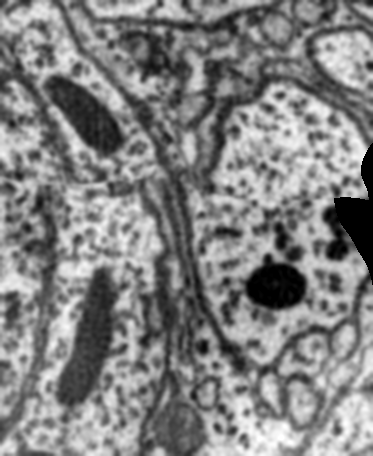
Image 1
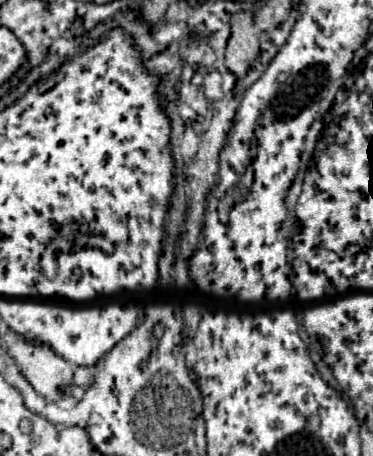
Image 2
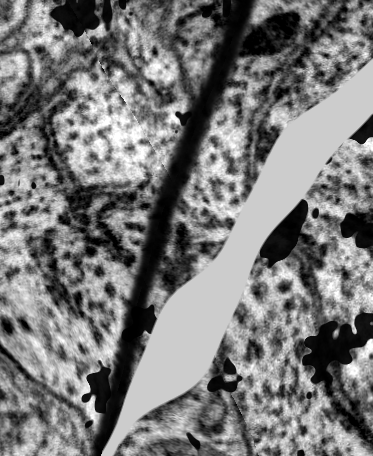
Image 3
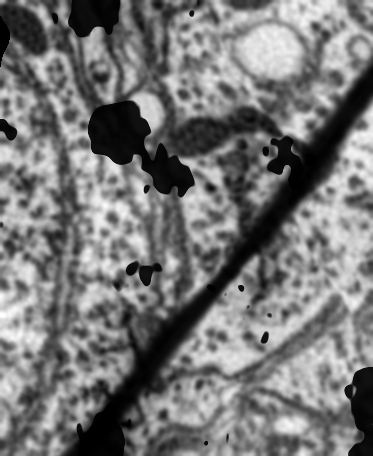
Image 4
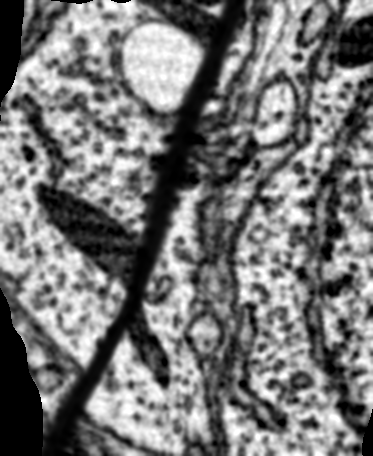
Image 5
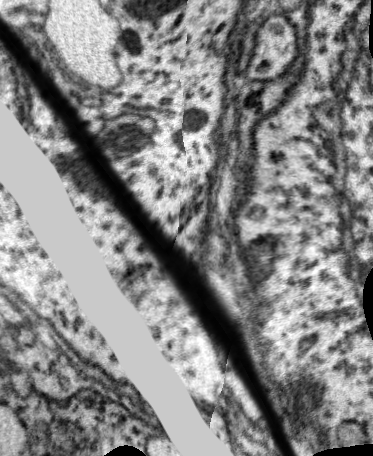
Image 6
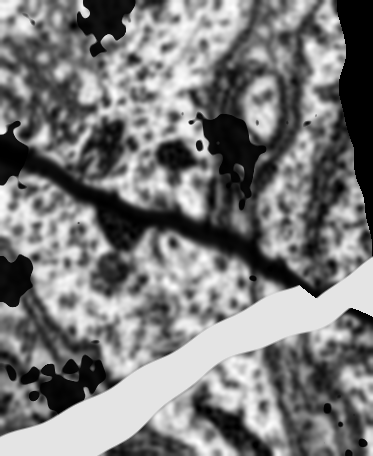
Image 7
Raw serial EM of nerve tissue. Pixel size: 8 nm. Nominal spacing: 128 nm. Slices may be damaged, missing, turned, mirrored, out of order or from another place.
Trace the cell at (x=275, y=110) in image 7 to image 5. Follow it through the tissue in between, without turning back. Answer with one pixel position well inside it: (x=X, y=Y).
(x=275, y=116)

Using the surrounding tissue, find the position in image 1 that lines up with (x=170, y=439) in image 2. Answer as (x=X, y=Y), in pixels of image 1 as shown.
(x=172, y=452)

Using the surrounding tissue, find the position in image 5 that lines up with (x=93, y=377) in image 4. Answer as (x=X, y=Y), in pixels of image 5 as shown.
(x=273, y=386)

